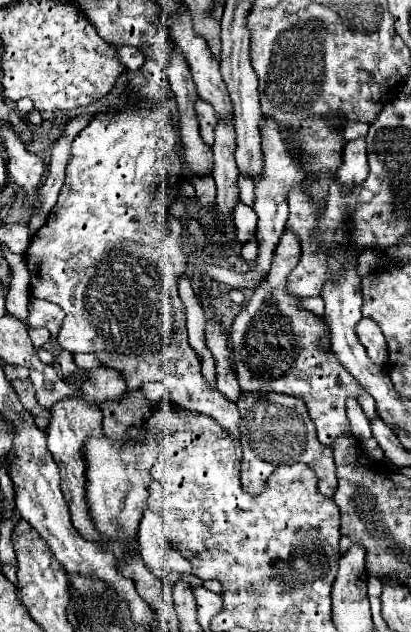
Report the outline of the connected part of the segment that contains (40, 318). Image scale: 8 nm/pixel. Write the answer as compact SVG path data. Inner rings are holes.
M36 301L32 303L32 307L28 307L30 315L28 315L28 325L32 327L46 327L52 335L52 339L56 341L60 325L64 321L64 311L58 305L52 305L48 301Z

